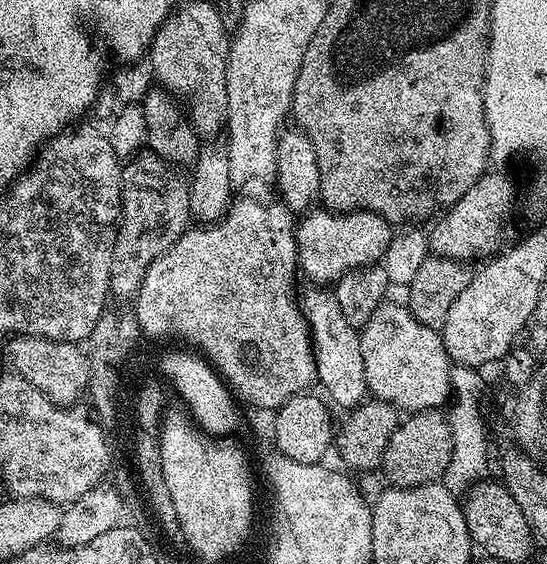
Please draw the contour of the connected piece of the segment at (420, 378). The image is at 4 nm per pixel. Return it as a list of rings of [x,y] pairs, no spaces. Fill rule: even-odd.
[[[390,303],[379,304],[372,318],[368,318],[366,325],[360,329],[360,351],[363,354],[364,378],[369,395],[373,399],[384,401],[385,404],[391,404],[392,407],[406,414],[423,412],[429,408],[441,409],[451,397],[450,369],[452,367],[451,358],[442,345],[442,337],[435,329],[417,321],[405,303]]]

